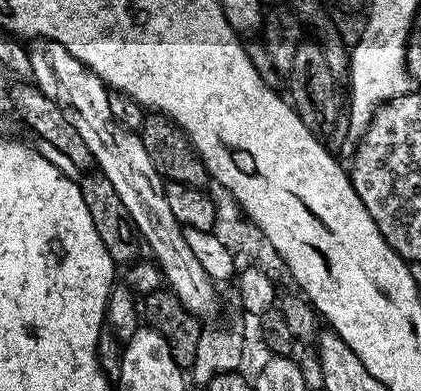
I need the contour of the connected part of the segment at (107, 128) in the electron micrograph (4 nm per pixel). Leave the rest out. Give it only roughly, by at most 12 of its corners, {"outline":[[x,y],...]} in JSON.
{"outline":[[58,42],[28,47],[31,78],[91,148],[168,289],[198,320],[217,290],[167,204],[140,133]]}

